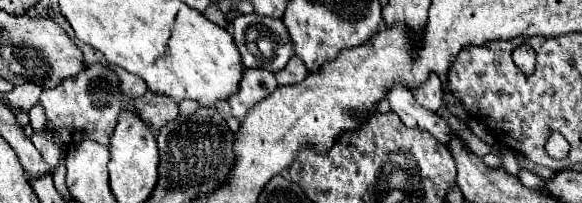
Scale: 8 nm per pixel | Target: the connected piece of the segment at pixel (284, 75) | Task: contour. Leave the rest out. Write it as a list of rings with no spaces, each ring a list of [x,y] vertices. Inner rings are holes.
[[[293,57],[289,61],[289,65],[285,65],[285,69],[277,71],[275,77],[277,77],[277,83],[279,85],[289,85],[289,83],[297,83],[297,81],[303,81],[307,77],[307,69],[303,65],[303,61],[299,57]]]

